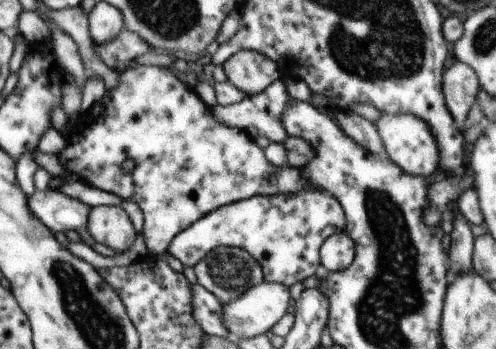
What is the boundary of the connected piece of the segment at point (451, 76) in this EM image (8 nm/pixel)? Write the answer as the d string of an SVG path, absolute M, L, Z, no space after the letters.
M457 61L450 68L444 69L442 92L448 112L452 115L456 128L461 133L467 130L466 118L480 89L478 76L470 65Z

